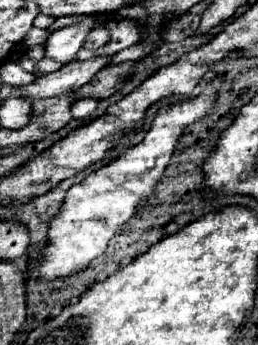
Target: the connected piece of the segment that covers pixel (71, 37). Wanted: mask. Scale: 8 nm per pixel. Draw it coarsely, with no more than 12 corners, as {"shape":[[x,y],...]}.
{"shape":[[96,18],[56,30],[44,46],[44,58],[68,64]]}

